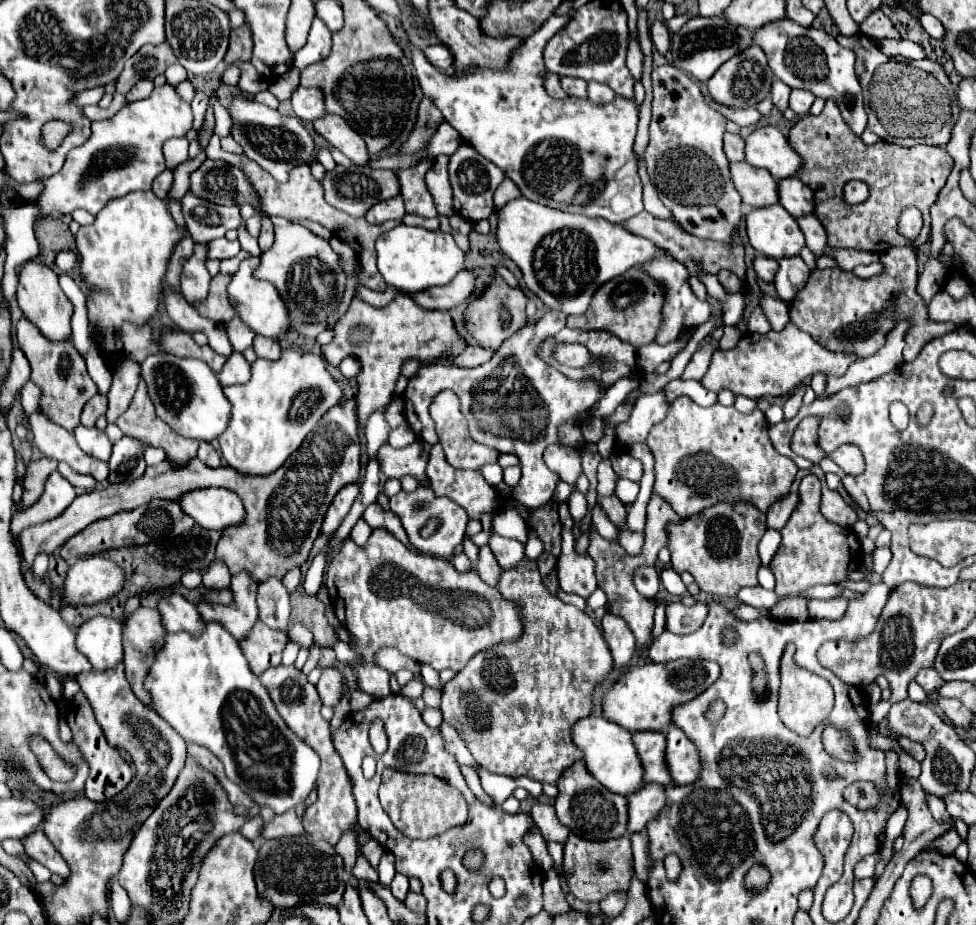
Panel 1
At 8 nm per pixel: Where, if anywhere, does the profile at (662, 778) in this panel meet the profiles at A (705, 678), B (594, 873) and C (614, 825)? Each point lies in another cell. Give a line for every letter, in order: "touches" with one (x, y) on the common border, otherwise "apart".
A: touches (649, 731)
B: apart
C: apart

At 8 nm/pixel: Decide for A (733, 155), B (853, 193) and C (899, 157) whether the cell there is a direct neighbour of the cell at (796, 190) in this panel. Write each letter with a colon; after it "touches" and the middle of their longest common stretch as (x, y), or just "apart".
A: apart
B: apart
C: touches (811, 189)

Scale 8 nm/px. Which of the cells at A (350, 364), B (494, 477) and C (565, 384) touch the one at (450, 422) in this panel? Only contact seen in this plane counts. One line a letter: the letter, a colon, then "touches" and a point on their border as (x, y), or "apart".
A: apart
B: touches (488, 463)
C: touches (462, 416)

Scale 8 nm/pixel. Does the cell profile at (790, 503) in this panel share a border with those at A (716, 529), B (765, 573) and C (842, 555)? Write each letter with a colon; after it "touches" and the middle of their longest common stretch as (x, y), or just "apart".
A: touches (765, 522)
B: apart
C: touches (798, 500)

